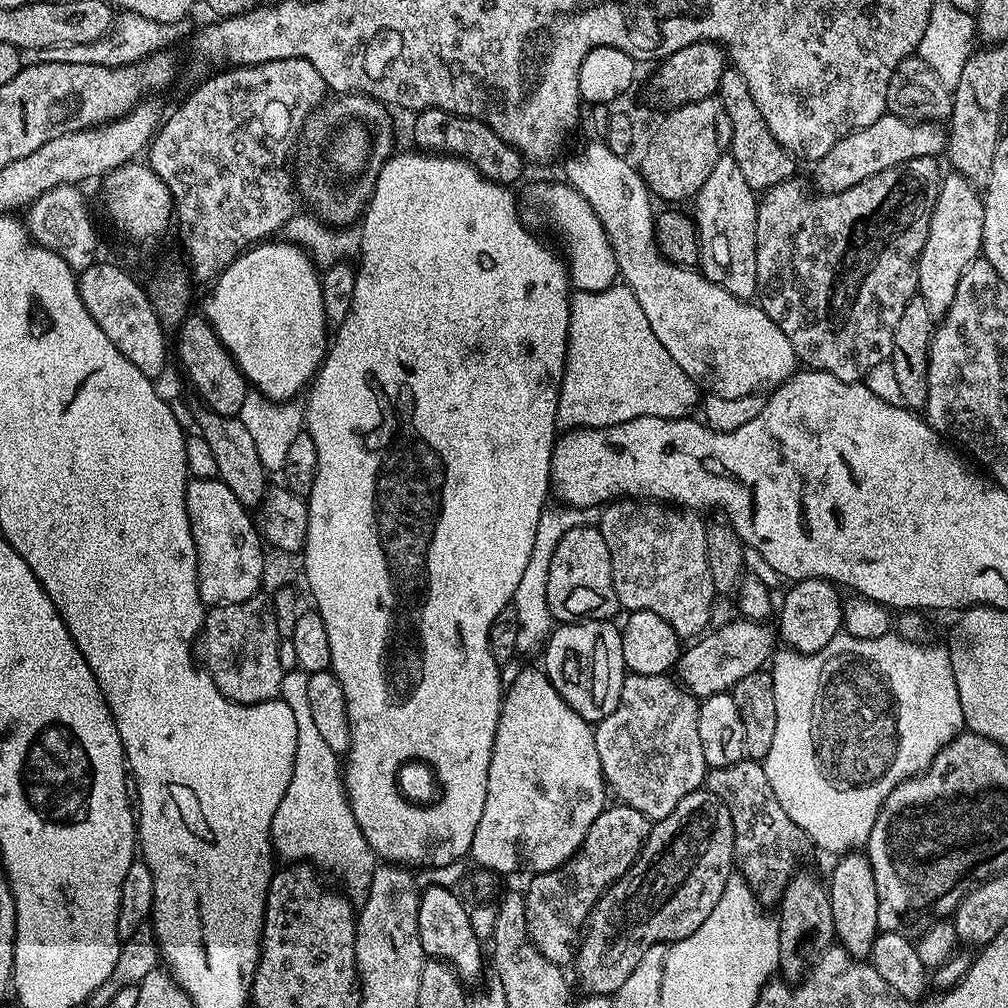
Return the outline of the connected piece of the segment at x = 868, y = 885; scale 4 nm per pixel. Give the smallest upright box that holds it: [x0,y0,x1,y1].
[826,850,880,958]

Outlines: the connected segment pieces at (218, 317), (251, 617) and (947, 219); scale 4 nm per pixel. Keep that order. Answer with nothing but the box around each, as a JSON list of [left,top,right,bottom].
[[202,242,330,402],[202,594,286,704],[918,174,984,318]]

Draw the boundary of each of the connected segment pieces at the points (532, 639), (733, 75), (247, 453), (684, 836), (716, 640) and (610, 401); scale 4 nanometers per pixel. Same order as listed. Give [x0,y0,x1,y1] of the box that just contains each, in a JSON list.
[[511,502,597,657],[718,67,797,194],[195,406,270,509],[574,790,734,997],[674,618,778,698],[557,282,701,429]]

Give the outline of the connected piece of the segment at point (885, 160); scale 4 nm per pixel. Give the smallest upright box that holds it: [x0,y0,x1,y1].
[815,114,946,193]

